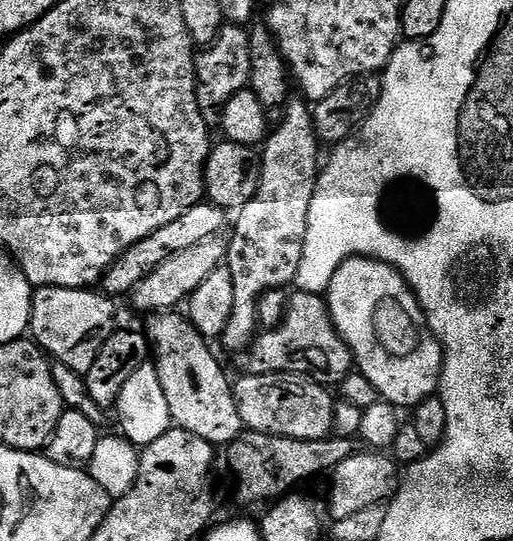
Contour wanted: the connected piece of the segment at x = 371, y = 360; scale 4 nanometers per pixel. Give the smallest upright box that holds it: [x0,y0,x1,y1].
[325,255,443,409]

